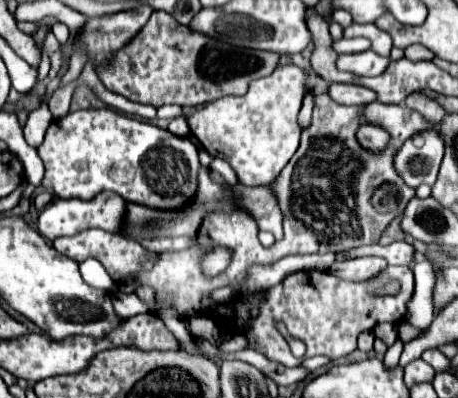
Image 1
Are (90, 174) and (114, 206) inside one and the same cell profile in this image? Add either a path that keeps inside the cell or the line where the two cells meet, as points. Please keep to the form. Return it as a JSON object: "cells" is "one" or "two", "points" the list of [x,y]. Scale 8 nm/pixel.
{"cells":"two","points":[[55,197],[91,200],[99,195],[99,193],[103,193],[103,191],[112,191],[117,195],[121,195],[128,203]]}

